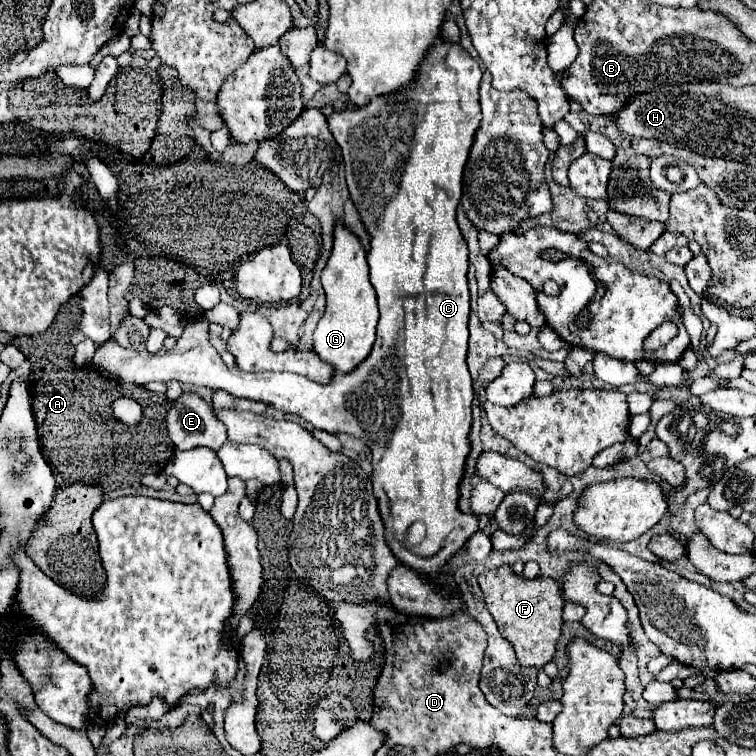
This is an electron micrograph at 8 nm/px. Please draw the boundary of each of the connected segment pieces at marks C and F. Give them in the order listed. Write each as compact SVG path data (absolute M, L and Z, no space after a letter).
M437 42L429 48L427 56L423 56L411 86L405 86L399 92L389 92L387 96L377 96L363 108L333 112L327 118L329 130L343 150L351 200L367 234L371 236L367 262L381 312L377 342L359 368L349 374L335 374L325 386L289 372L249 374L237 366L229 368L211 346L207 338L209 322L203 318L189 322L173 350L161 348L155 354L149 354L147 350L135 352L109 340L107 344L99 346L93 358L95 368L115 380L139 386L147 382L169 384L171 380L191 386L209 386L211 390L225 390L237 398L271 404L285 414L305 418L319 430L331 434L345 432L361 440L371 452L371 482L381 484L381 490L389 500L389 512L395 522L395 538L419 558L419 562L413 562L413 568L419 570L423 578L439 584L441 594L449 592L447 584L439 578L441 568L465 546L473 532L479 530L479 518L473 514L463 514L457 508L459 484L463 480L465 460L471 450L469 430L473 420L473 386L465 362L469 338L469 250L455 216L461 200L463 168L467 164L475 130L481 124L481 74L479 62L473 60L461 44Z
M503 564L495 570L487 570L479 576L479 586L485 594L485 604L497 622L499 632L507 638L521 662L521 666L543 668L553 660L555 644L561 636L559 628L563 624L561 612L565 606L565 598L561 596L561 588L553 578L523 578L517 576L509 564Z

